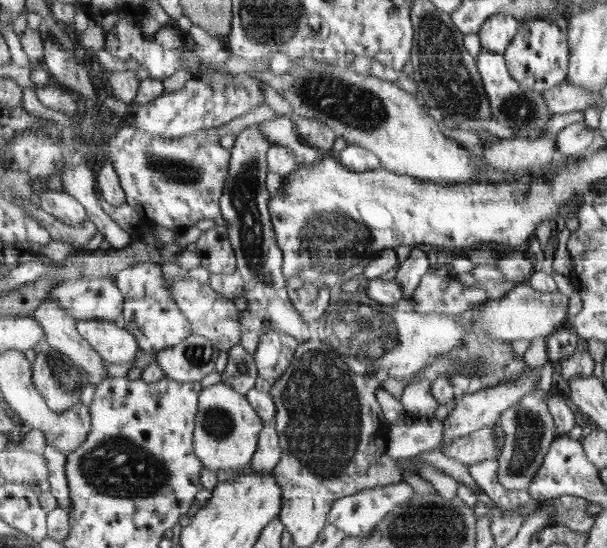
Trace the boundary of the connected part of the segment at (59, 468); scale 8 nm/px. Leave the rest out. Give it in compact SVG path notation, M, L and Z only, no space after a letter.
M45 442L44 455L48 462L47 468L50 491L55 498L58 498L60 507L70 512L72 509L72 500L66 475L68 456L59 449L56 449L55 445L49 445L47 442Z

